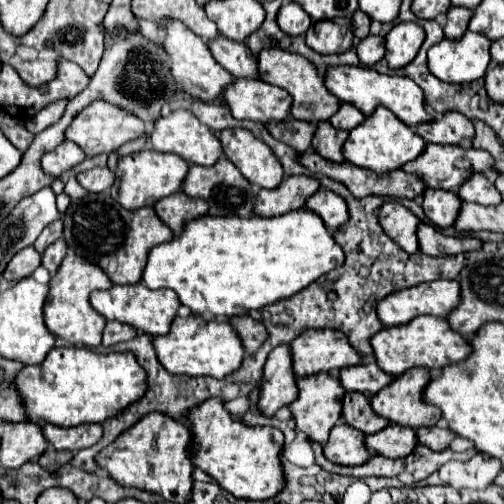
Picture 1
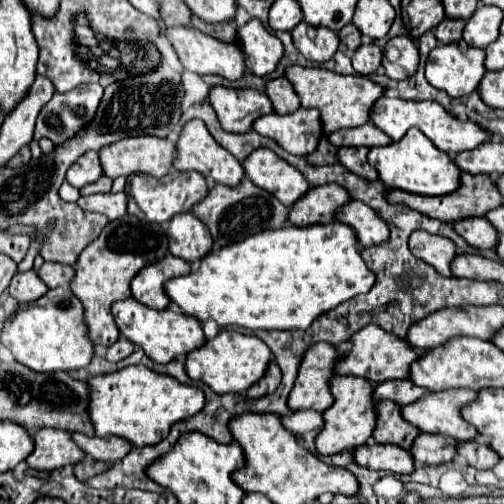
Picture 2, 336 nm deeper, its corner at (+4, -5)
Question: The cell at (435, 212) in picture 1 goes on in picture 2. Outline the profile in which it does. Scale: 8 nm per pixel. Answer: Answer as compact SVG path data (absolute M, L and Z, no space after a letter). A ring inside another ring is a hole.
M486 217L456 221L452 227L458 235L462 235L476 249L494 249L496 247L498 231L492 227L492 223Z

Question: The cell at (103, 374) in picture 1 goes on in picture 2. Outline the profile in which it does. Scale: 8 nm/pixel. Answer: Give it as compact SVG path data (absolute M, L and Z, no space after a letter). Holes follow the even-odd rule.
M132 365L116 373L92 377L88 385L90 385L88 413L94 423L96 435L124 437L138 447L160 443L174 423L190 419L204 407L204 393L198 387L184 385L168 375L158 375L146 369L144 365Z

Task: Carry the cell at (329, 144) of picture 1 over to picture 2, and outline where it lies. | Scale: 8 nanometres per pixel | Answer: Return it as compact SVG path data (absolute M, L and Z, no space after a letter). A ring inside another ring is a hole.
M344 147L338 149L338 161L356 175L362 175L368 181L376 181L378 173L368 165L368 147Z

